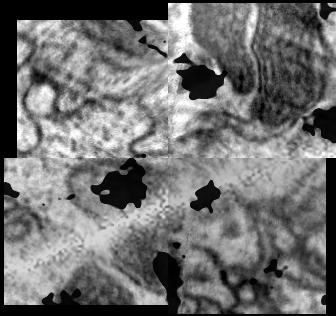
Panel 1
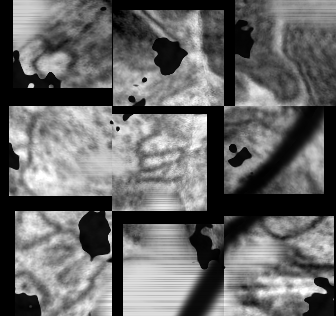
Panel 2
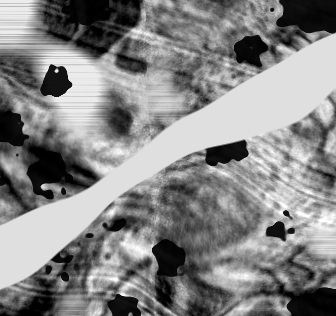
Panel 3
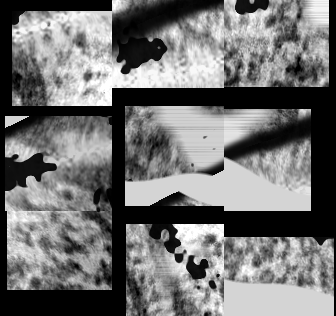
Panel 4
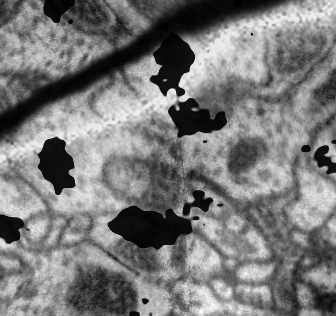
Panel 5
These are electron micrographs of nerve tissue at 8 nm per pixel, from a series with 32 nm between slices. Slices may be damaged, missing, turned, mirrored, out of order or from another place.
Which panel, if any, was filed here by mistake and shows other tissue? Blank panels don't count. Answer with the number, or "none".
4

